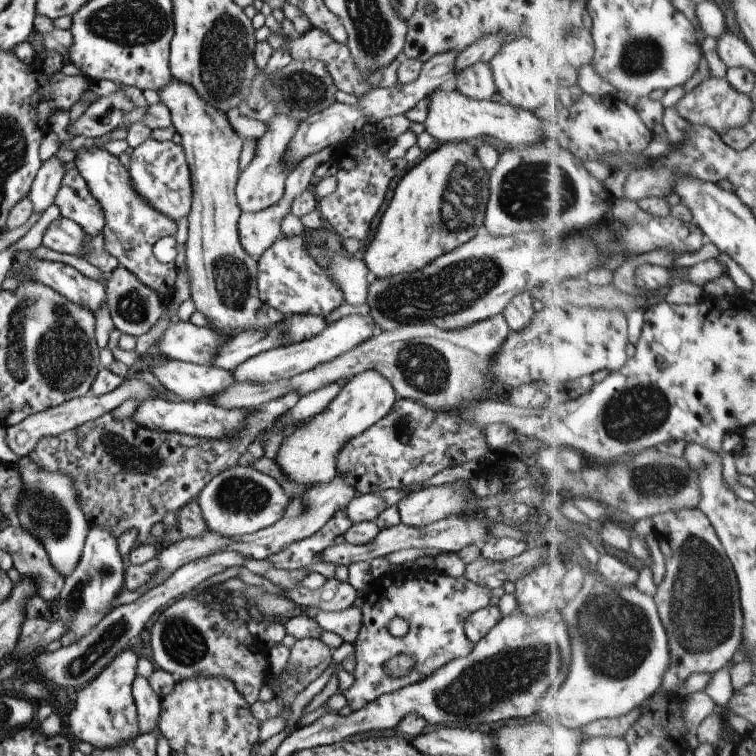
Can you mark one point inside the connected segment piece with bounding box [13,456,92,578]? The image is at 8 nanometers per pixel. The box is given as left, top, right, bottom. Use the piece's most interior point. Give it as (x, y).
(49, 508)

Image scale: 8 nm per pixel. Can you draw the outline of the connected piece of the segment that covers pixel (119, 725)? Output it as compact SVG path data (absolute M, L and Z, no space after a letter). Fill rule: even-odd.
M132 650L123 651L98 674L98 677L78 689L76 706L74 706L68 722L70 723L69 730L80 741L89 743L92 747L106 749L140 735L131 690L134 678L137 676L137 660L138 658Z

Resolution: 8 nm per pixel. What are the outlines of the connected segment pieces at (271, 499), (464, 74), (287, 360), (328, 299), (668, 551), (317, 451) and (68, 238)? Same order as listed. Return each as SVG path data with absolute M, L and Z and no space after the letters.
M236 465L212 478L196 498L196 502L211 532L234 537L250 535L273 526L283 518L291 498L272 476L263 474L252 466Z
M480 62L461 71L451 84L463 96L473 100L488 100L497 92L489 62Z
M352 314L344 316L337 322L328 325L322 333L313 338L300 343L282 345L255 355L243 364L240 364L232 374L238 383L245 381L268 383L278 381L280 378L290 379L305 371L314 369L316 366L331 362L343 356L347 351L353 350L356 346L370 341L370 338L373 338L376 327L377 325L370 315L360 316L360 314Z
M307 234L293 238L280 237L257 262L257 290L268 307L286 316L313 315L326 317L342 304L343 295L327 273L307 254Z
M699 508L653 518L666 558L666 577L654 594L669 632L672 664L659 692L676 692L694 674L717 673L732 663L744 640L741 581L710 518Z
M376 369L348 379L329 406L308 422L286 432L275 462L292 483L316 485L330 483L337 476L335 457L342 446L381 420L398 399L392 384Z
M62 216L50 224L43 237L44 247L78 258L85 256L84 244L86 238L82 228Z

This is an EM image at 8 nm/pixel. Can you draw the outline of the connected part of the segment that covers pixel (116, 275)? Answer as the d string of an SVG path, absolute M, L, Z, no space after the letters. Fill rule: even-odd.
M124 268L114 270L107 279L106 301L110 307L110 316L114 327L123 334L132 335L136 338L148 332L162 317L166 307L160 300L158 292L146 287L134 274Z

